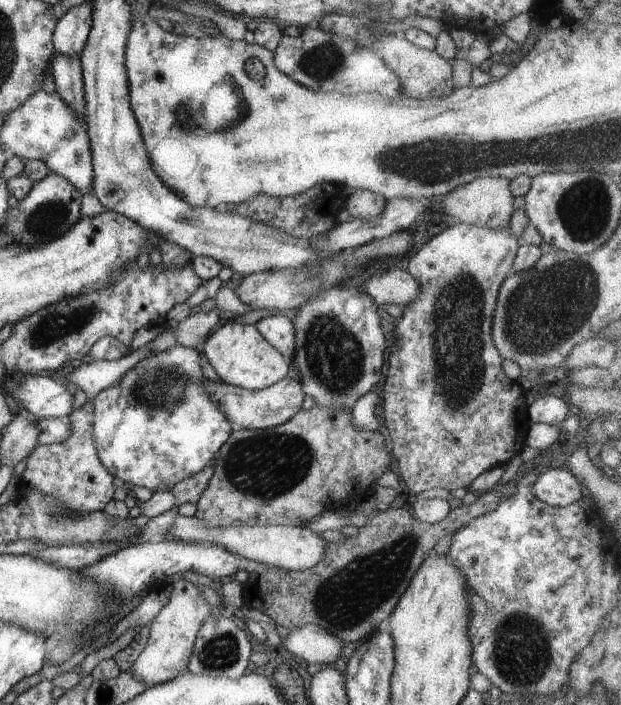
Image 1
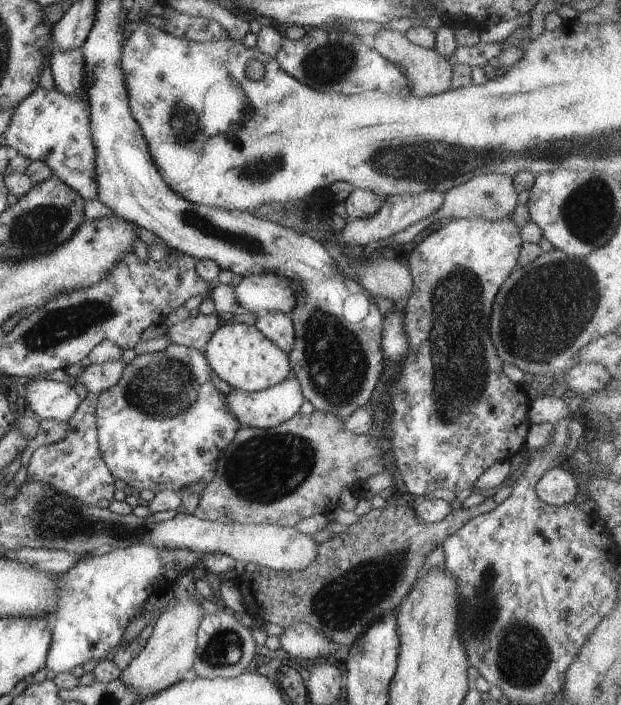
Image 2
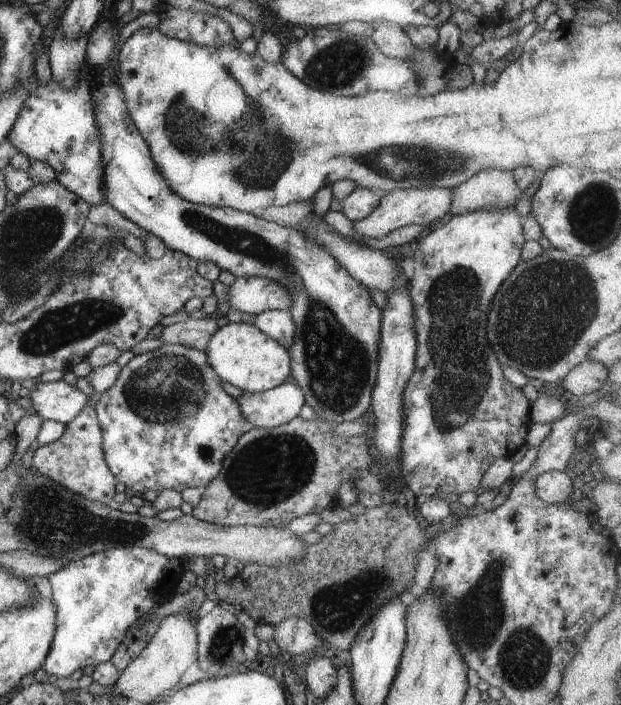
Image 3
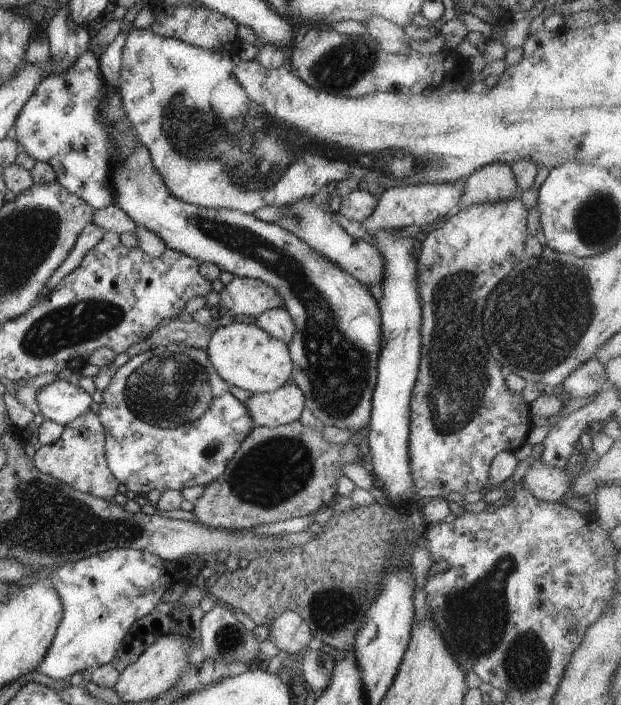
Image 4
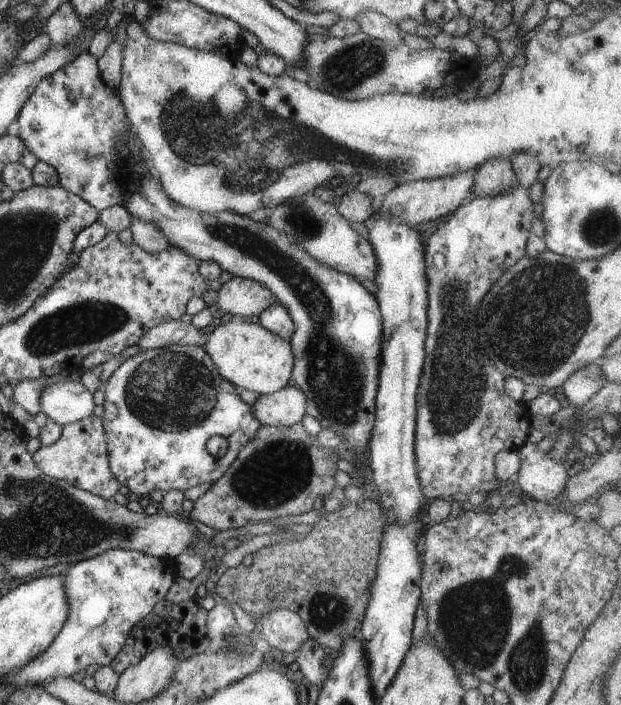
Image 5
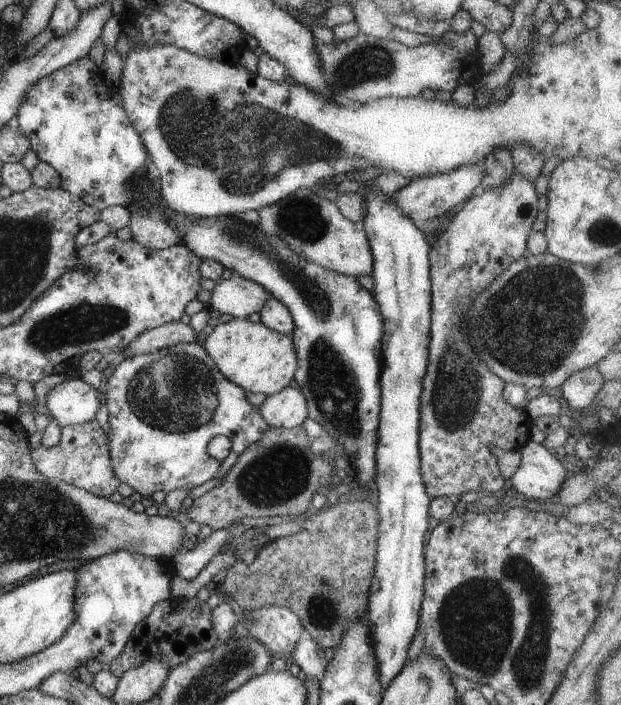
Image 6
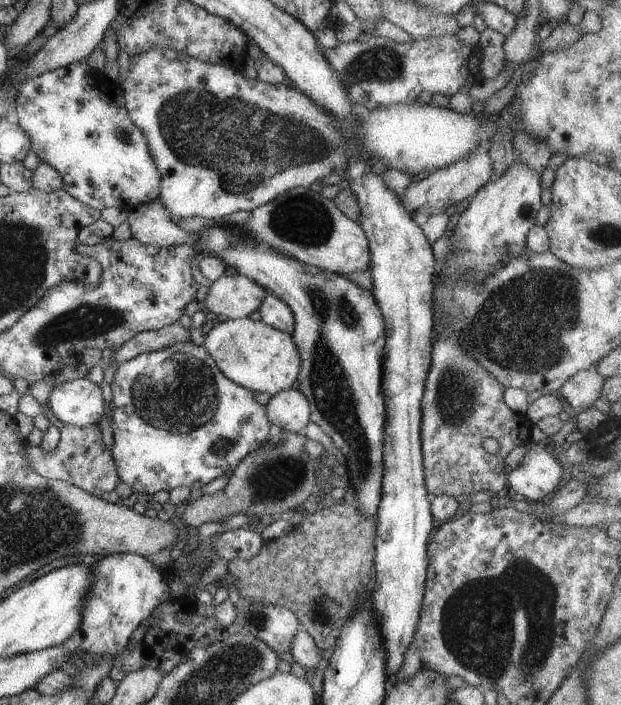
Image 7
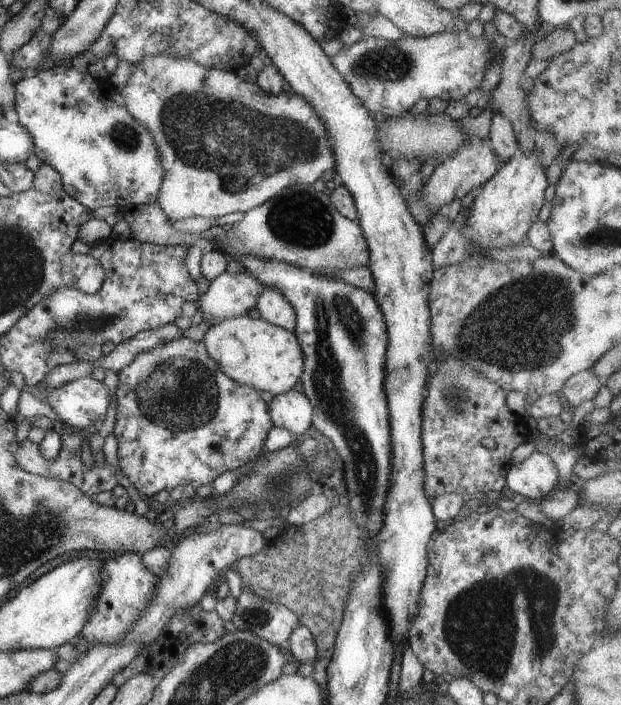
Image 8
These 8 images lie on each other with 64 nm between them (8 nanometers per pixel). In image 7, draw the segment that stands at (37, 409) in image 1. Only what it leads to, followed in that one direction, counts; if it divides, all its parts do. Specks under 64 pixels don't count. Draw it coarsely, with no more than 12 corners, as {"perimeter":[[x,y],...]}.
{"perimeter":[[86,377],[58,383],[48,398],[54,421],[99,424],[107,403]]}

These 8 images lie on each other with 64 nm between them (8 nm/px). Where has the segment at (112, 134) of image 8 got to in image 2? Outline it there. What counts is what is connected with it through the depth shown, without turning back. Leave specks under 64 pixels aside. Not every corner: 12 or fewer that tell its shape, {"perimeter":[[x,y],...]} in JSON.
{"perimeter":[[37,88],[2,144],[98,199],[85,90]]}

